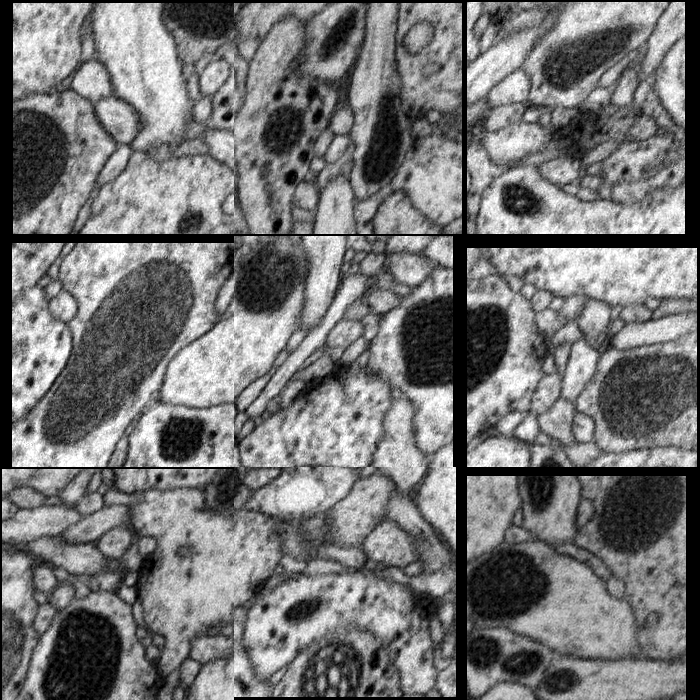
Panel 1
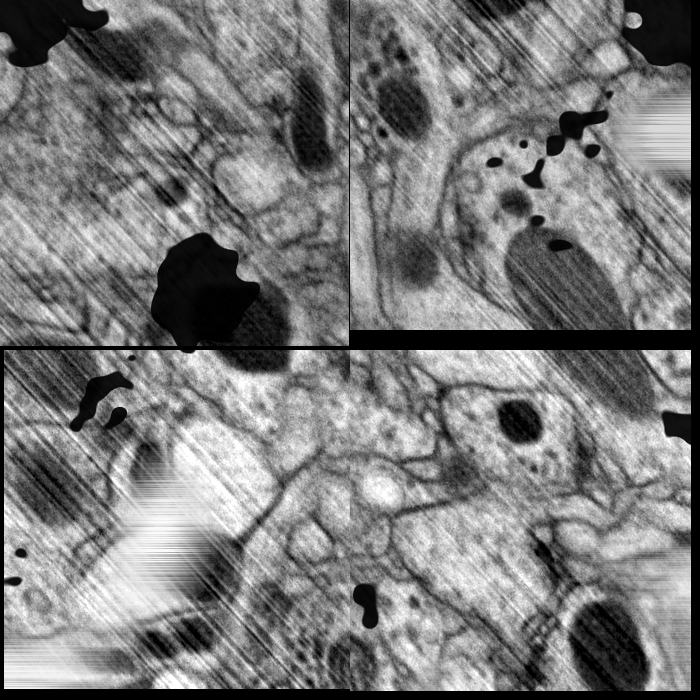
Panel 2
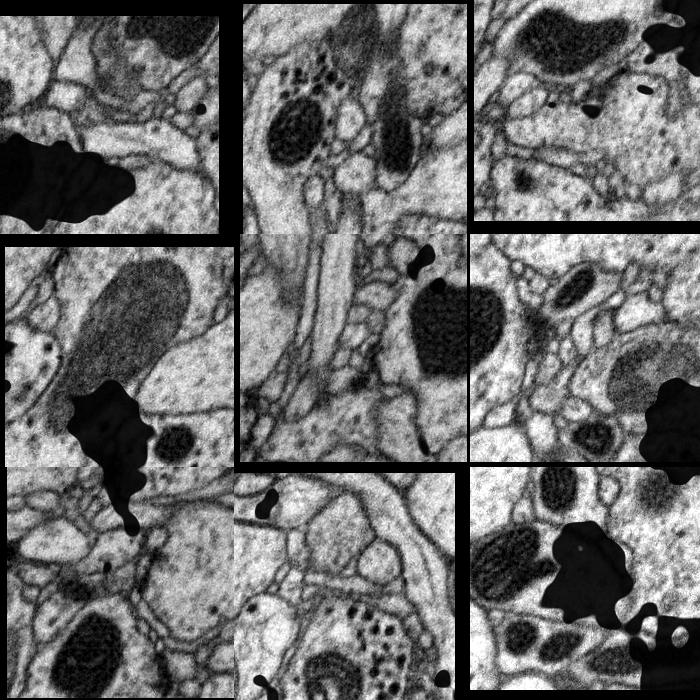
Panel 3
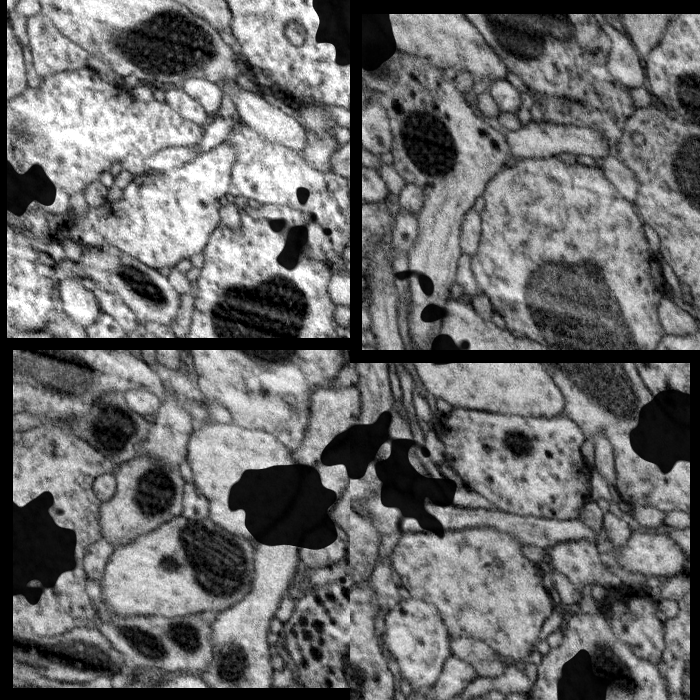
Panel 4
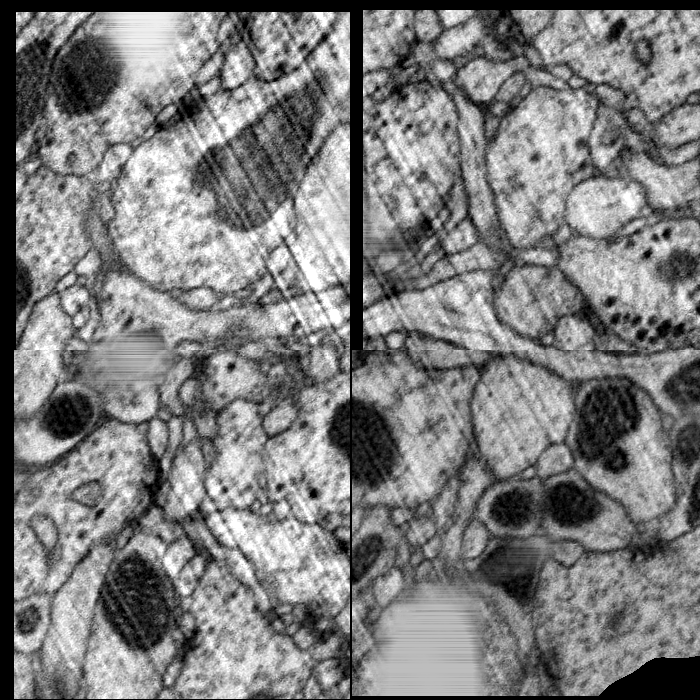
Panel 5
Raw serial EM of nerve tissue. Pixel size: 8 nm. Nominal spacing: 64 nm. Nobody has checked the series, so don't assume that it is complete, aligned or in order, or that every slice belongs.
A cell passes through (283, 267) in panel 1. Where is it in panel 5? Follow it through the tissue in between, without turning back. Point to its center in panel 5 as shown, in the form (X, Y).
(332, 204)

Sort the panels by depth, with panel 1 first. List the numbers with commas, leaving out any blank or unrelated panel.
1, 2, 3, 4, 5

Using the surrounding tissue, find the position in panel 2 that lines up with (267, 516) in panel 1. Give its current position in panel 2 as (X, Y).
(411, 509)

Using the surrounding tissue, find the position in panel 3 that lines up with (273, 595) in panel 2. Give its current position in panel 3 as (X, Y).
(417, 613)

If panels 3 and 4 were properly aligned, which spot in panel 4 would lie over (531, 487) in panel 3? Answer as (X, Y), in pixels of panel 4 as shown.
(184, 485)

